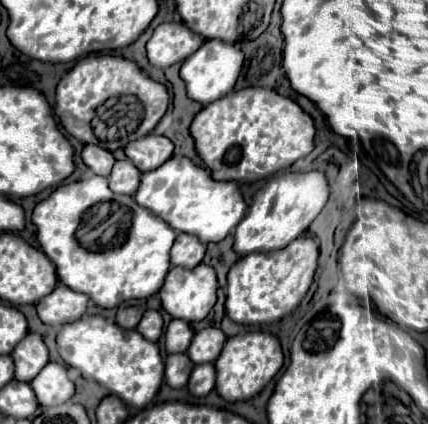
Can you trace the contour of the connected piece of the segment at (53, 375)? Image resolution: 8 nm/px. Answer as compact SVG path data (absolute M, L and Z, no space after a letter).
M48 363L30 385L42 407L68 403L76 393L76 385L62 363Z

